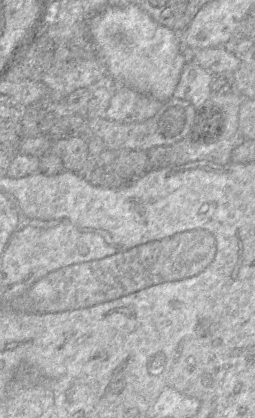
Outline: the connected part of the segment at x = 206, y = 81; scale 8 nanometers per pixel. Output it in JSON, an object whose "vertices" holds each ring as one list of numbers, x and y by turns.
{"vertices":[[188,57,175,89,174,97,191,103,196,109,205,106,212,94,213,76,214,74,206,71]]}

